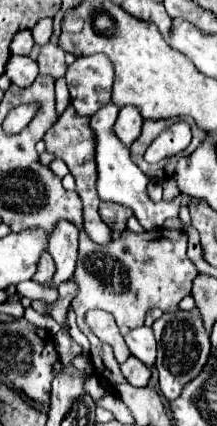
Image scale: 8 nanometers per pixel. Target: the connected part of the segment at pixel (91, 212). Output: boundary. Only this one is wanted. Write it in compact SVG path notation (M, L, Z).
M69 104L67 110L61 114L57 122L43 136L46 145L46 151L59 156L71 170L75 184L77 184L77 194L83 200L83 228L85 234L95 242L95 244L109 244L111 242L111 230L105 226L105 222L99 218L97 214L97 206L99 206L99 196L95 190L95 180L97 180L97 168L95 168L95 140L93 140L93 132L89 128L89 118L87 116L79 116L75 112L75 108Z

